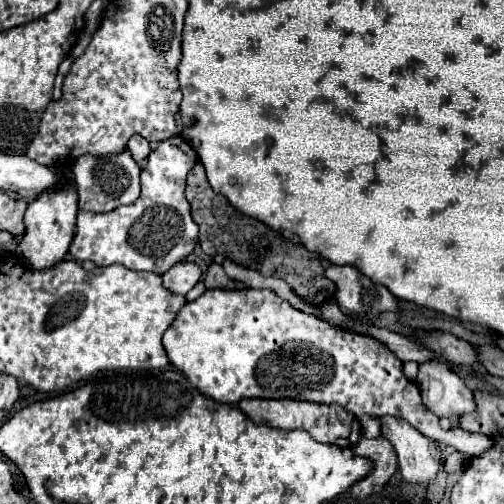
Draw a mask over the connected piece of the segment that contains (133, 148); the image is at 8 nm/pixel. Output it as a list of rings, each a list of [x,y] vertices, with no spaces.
[[[134,135],[130,141],[128,141],[128,151],[134,155],[134,161],[140,163],[144,161],[148,155],[150,155],[150,143],[140,137],[140,135]]]

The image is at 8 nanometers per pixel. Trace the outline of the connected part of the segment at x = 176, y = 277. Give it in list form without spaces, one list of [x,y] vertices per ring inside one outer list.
[[[178,261],[174,263],[164,275],[162,281],[166,285],[168,291],[172,293],[180,293],[186,295],[202,277],[202,269],[196,263],[190,261]]]

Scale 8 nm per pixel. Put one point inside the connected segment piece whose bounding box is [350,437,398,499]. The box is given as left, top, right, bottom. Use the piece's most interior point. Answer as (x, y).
(378, 450)

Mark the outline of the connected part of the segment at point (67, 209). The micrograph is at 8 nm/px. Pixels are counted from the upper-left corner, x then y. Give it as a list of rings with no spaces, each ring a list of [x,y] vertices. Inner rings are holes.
[[[62,187],[62,191],[46,191],[46,195],[34,199],[24,213],[24,237],[18,243],[14,255],[26,269],[44,271],[60,263],[70,247],[70,241],[76,231],[76,213],[78,213],[78,193],[74,187]]]

